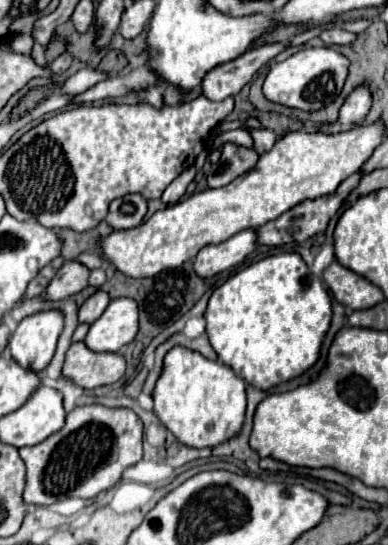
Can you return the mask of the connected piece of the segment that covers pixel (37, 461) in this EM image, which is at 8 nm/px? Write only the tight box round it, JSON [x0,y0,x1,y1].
[22,404,142,506]

